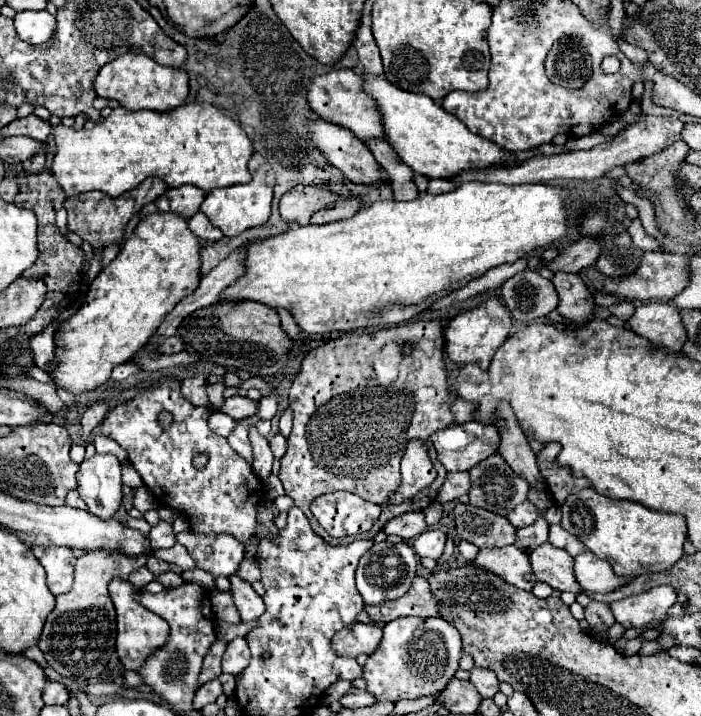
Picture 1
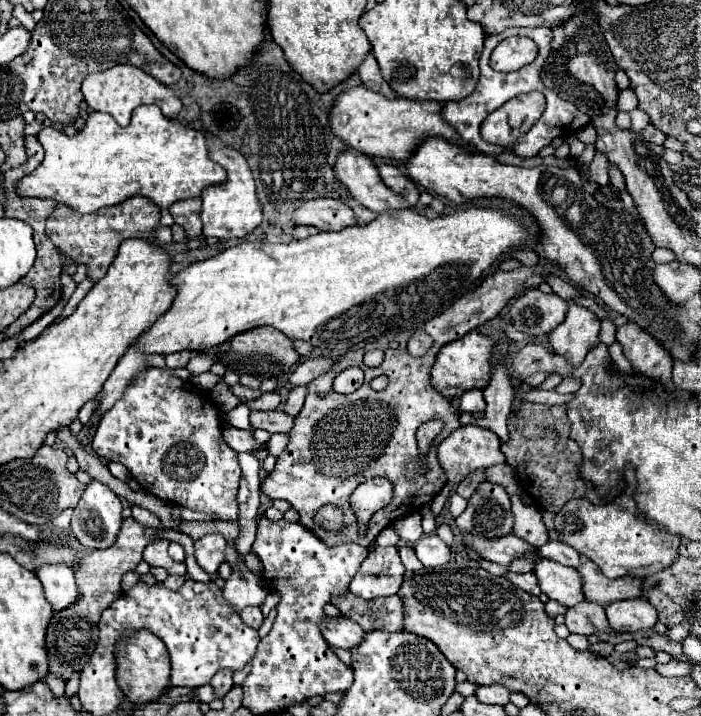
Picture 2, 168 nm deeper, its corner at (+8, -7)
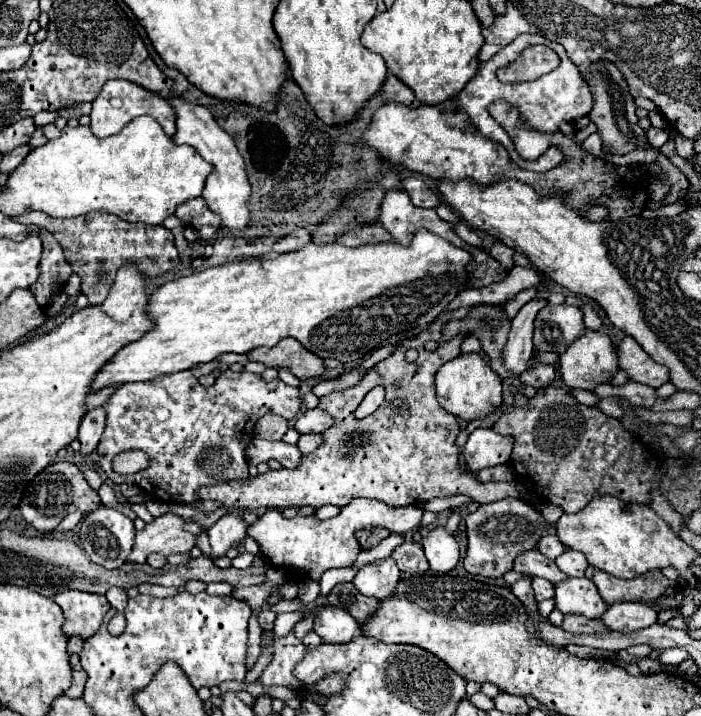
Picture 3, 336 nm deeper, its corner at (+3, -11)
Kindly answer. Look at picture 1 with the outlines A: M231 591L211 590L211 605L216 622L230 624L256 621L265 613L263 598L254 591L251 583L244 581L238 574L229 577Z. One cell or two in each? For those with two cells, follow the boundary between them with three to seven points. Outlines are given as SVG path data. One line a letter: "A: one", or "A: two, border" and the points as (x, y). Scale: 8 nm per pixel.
A: two, border (231, 591), (230, 595), (241, 620)

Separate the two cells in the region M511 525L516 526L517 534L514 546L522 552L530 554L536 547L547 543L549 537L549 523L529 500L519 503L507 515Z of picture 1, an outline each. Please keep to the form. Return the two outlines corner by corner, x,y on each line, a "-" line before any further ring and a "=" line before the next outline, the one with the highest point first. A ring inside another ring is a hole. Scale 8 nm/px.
529,500
519,503
515,509
510,511
507,519
510,520
511,525
516,526
516,530
521,527
532,525
542,516
536,505
=
540,516
535,523
517,529
514,546
522,552
530,554
536,547
547,543
549,537
549,523
544,516

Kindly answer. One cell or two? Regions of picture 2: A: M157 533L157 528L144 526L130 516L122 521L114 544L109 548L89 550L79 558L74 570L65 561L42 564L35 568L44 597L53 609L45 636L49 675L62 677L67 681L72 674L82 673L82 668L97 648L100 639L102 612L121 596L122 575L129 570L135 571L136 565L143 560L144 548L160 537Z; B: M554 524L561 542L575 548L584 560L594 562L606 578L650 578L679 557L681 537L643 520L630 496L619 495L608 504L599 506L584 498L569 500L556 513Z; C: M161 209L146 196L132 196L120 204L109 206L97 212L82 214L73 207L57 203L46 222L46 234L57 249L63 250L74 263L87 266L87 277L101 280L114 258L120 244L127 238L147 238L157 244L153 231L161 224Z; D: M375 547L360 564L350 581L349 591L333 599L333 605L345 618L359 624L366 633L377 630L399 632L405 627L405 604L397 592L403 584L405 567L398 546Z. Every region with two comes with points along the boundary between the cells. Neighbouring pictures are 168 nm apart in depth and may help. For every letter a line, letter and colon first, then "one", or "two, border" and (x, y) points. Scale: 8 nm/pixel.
A: two, border (74, 570), (73, 576), (78, 592), (77, 597), (66, 607), (53, 611)
B: one
C: one
D: two, border (349, 591), (364, 599), (396, 594)

